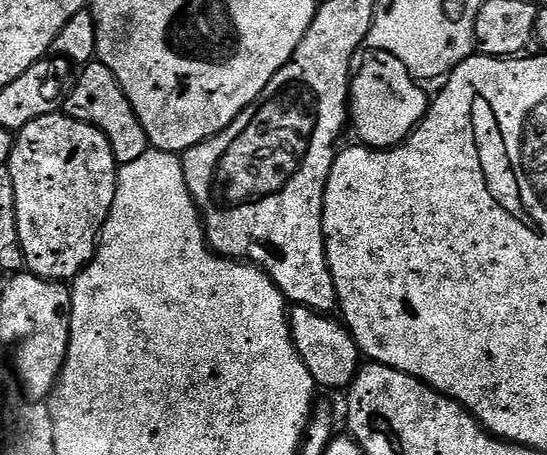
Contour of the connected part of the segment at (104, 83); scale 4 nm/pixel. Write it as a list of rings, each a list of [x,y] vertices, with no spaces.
[[[94,59],[82,69],[85,70],[78,75],[77,81],[75,77],[72,82],[63,106],[64,112],[100,131],[107,143],[111,143],[118,166],[135,163],[135,159],[139,159],[139,155],[146,153],[151,146],[143,131],[143,123],[139,123],[123,87],[119,87],[113,72],[101,61]]]

